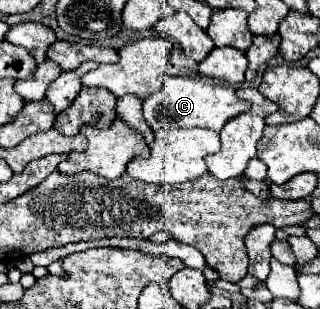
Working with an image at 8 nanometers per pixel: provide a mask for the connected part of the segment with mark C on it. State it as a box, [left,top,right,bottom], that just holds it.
[144,77,250,131]

